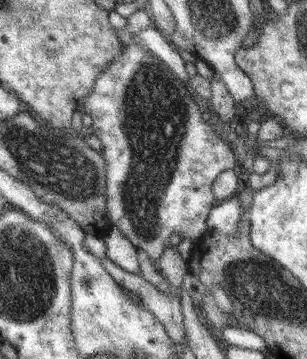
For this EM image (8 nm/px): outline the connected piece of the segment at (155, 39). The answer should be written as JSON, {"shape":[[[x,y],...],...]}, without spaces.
{"shape":[[[148,26],[143,29],[138,33],[137,41],[171,68],[180,79],[184,79],[185,82],[190,81],[191,77],[186,72],[186,61],[180,57],[179,48],[172,44],[158,28]]]}

